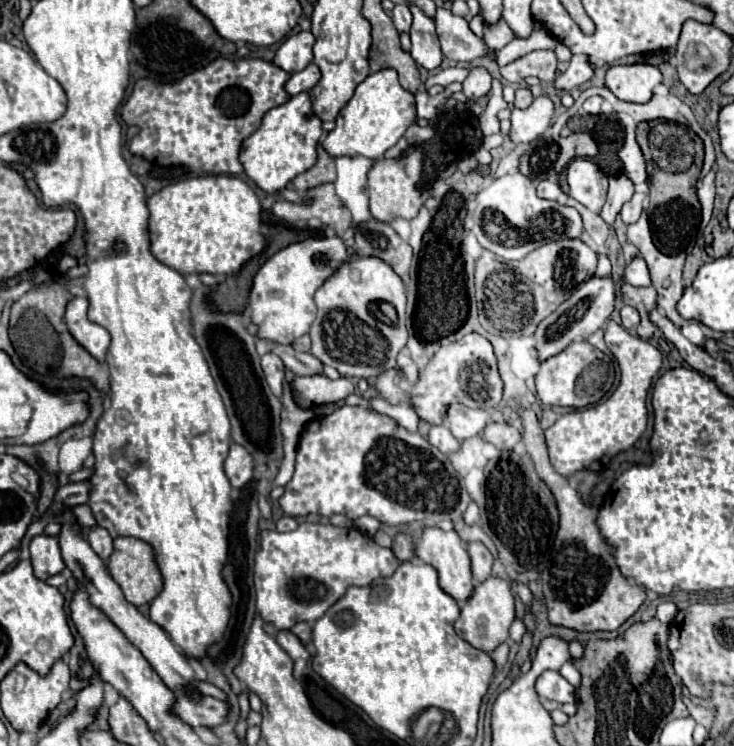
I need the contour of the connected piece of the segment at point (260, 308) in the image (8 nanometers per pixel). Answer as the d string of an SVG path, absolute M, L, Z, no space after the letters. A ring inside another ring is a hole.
M338 236L308 238L276 252L254 276L250 292L250 316L252 324L258 326L256 336L276 344L292 344L296 338L308 334L316 316L314 292L346 260L350 260L350 256Z

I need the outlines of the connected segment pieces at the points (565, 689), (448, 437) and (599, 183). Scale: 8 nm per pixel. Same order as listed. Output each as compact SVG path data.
M546 670L536 680L536 694L540 698L554 700L558 704L576 702L576 690L574 690L574 686L560 672L552 672L552 670Z
M432 426L428 432L428 442L434 444L444 454L450 454L460 448L460 442L452 436L452 432L446 426Z
M586 158L572 160L568 164L568 186L574 200L596 214L602 210L608 194L608 178L596 164Z

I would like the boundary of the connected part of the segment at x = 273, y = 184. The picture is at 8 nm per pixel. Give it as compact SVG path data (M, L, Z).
M306 92L288 98L282 106L276 106L266 112L262 126L242 142L240 162L246 176L264 192L278 194L288 182L306 172L316 162L316 146L322 136L322 122L312 112L312 102Z

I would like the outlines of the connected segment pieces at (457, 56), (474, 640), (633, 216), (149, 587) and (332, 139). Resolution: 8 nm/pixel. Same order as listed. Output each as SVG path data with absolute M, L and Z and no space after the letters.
M438 8L436 12L436 34L448 60L470 62L478 56L486 56L488 52L484 40L472 34L468 22L460 16L454 16L446 8Z
M490 576L486 582L478 584L472 598L468 598L462 604L460 618L456 620L454 628L458 636L462 636L470 646L486 654L492 654L496 646L508 640L508 630L510 630L514 616L516 616L516 610L514 610L514 596L512 596L510 584L498 576Z
M634 192L634 196L622 206L620 218L624 220L624 224L634 224L640 218L640 214L642 214L642 202L644 202L644 194Z
M120 536L114 540L114 552L108 558L108 572L110 576L116 580L116 584L122 588L126 600L134 606L142 606L148 604L152 598L156 598L156 594L162 590L162 576L158 572L156 560L154 560L154 552L150 548L150 544L138 540L138 538L130 538L130 536Z
M380 70L370 74L364 82L356 86L352 100L342 108L336 118L336 126L324 136L322 148L332 156L364 156L364 158L380 158L388 148L392 148L406 132L410 124L416 120L416 104L414 96L406 92L394 70Z

